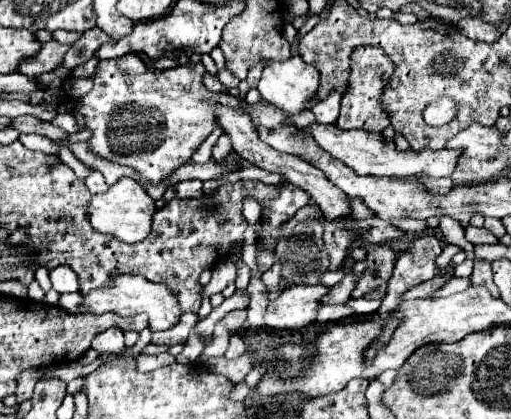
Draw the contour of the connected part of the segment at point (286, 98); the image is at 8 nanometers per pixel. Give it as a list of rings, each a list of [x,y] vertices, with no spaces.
[[[298,54],[284,62],[270,62],[258,82],[262,100],[282,108],[288,116],[300,114],[302,104],[318,92],[318,68],[306,64]]]

